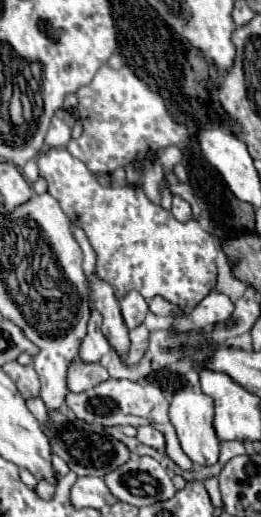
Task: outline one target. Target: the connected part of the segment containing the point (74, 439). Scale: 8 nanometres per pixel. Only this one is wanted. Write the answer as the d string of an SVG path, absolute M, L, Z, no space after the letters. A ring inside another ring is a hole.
M58 409L58 413L48 411L48 425L42 427L50 441L52 453L62 457L70 471L74 471L78 477L84 475L94 475L94 477L104 477L106 473L118 469L130 459L130 451L124 443L116 441L110 437L102 425L90 425L86 421L78 421L70 409Z

